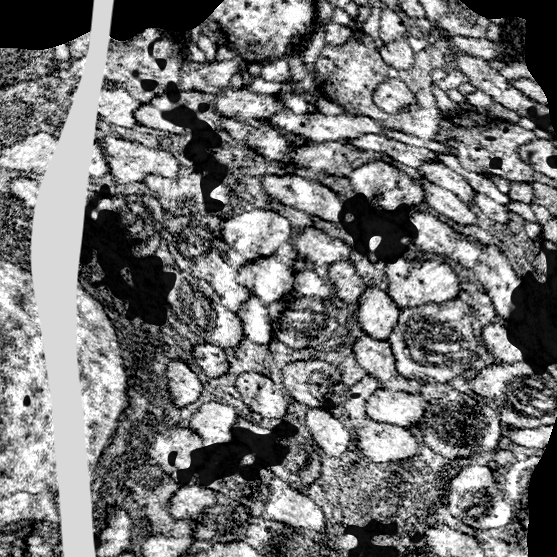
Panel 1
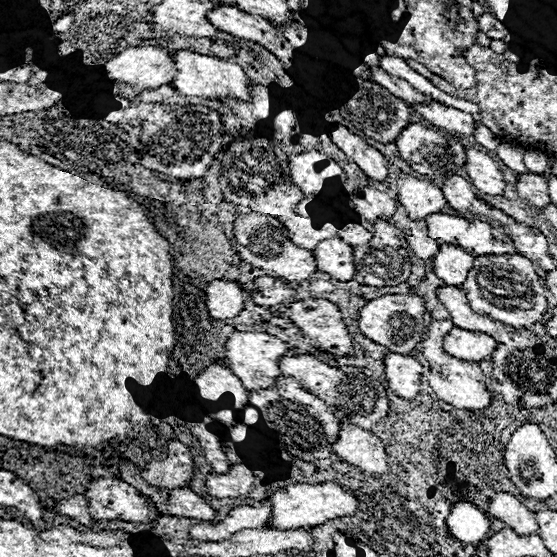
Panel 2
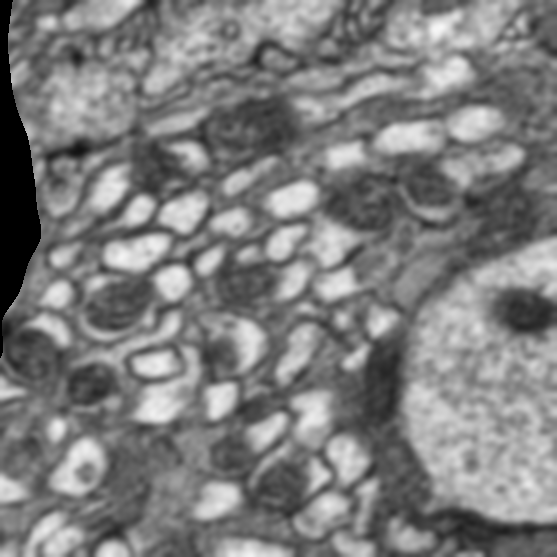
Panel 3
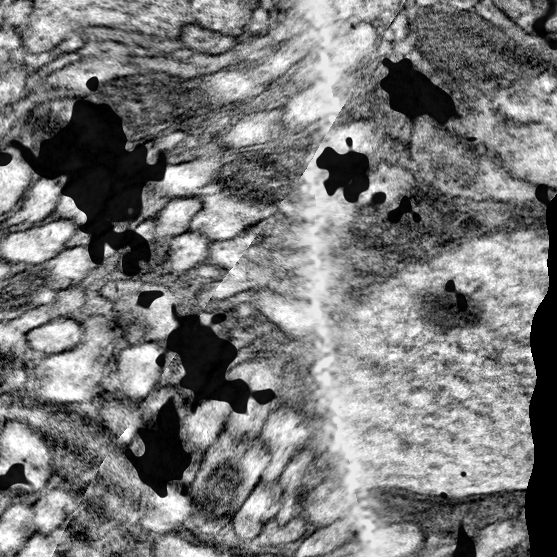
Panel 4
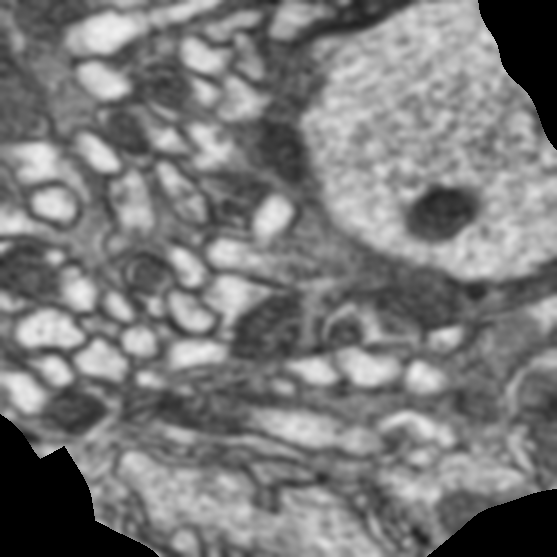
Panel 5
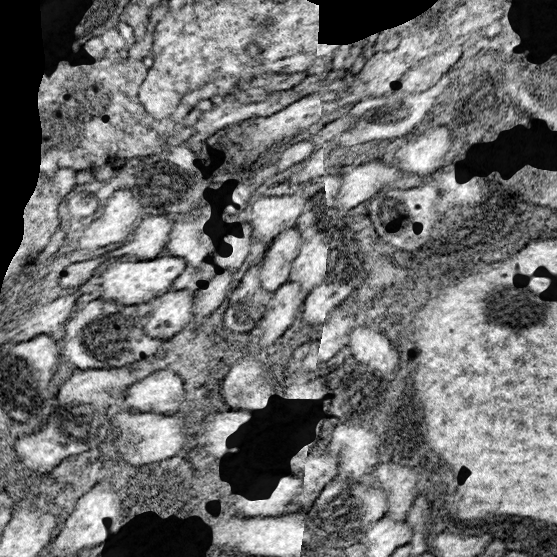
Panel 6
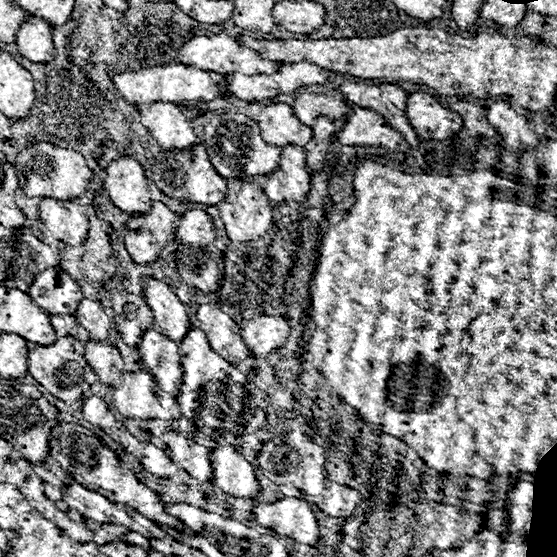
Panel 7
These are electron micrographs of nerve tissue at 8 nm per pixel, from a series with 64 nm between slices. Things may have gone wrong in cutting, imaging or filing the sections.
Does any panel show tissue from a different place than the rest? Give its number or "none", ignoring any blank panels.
none

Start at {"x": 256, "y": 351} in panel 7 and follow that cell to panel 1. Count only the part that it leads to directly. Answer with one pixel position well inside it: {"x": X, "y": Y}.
{"x": 185, "y": 387}

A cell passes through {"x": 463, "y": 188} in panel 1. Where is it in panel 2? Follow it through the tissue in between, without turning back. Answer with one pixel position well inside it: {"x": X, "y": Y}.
{"x": 455, "y": 121}

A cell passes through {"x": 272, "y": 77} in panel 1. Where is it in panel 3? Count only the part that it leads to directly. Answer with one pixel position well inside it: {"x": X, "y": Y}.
{"x": 325, "y": 47}

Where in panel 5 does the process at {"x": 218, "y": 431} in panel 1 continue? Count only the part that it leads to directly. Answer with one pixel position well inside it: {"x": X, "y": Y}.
{"x": 212, "y": 141}

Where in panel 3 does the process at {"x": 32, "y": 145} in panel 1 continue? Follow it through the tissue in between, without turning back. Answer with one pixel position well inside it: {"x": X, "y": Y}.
{"x": 475, "y": 123}

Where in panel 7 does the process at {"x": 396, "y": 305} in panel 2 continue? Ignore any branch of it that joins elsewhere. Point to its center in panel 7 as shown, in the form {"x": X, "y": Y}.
{"x": 144, "y": 234}

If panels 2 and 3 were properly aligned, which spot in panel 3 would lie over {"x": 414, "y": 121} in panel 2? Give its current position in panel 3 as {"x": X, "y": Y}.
{"x": 199, "y": 136}

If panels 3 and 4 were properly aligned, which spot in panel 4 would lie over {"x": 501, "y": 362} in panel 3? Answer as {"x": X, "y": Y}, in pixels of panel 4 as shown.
{"x": 440, "y": 356}

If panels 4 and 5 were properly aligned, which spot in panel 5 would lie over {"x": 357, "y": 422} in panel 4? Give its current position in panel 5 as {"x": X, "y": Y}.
{"x": 342, "y": 106}

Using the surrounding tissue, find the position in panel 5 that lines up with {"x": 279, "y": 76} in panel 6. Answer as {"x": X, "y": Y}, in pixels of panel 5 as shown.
{"x": 286, "y": 477}

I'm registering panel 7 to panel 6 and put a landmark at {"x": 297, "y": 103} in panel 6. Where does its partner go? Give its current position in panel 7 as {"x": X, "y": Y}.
{"x": 150, "y": 517}

